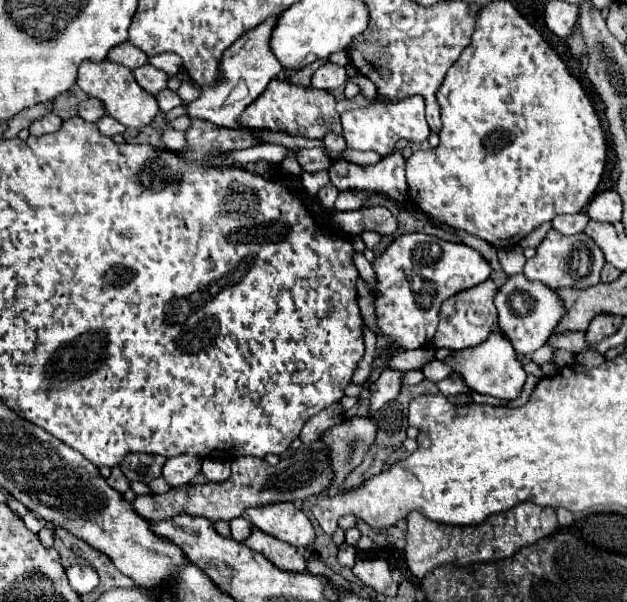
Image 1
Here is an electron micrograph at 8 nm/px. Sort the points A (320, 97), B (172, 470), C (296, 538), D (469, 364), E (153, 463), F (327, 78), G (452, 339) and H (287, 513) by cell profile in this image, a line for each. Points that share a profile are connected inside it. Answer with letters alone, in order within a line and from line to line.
A
B
C H
D
E
F
G

